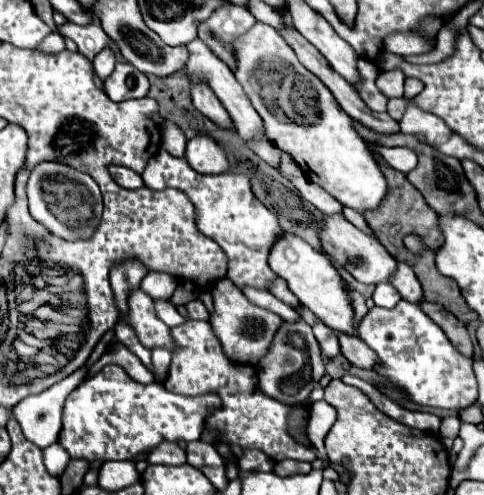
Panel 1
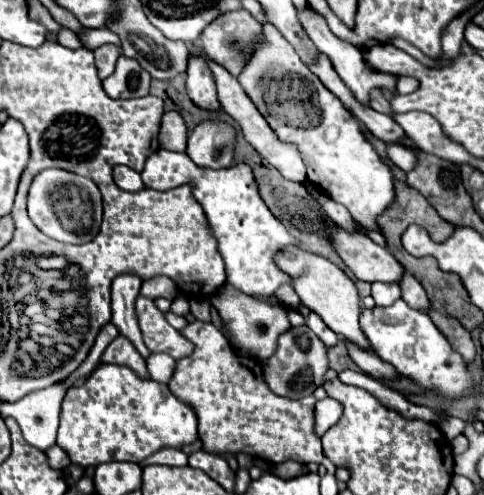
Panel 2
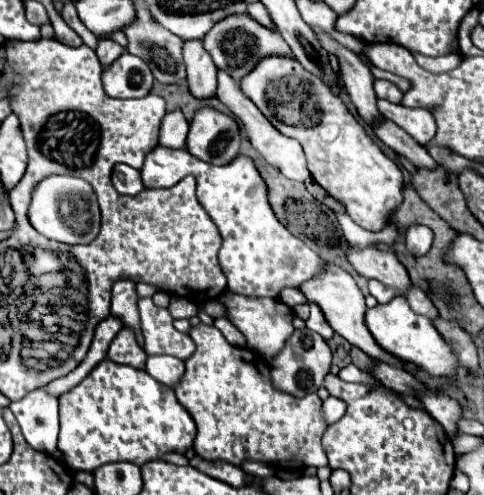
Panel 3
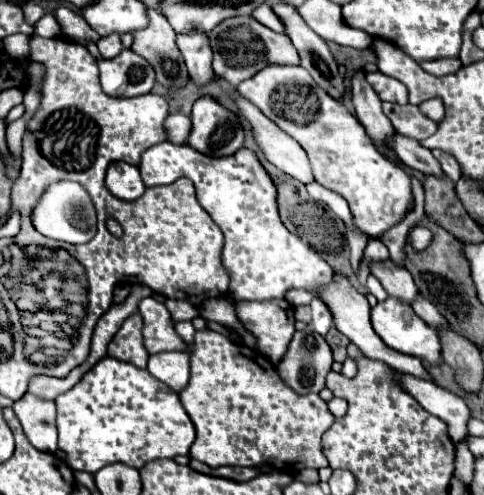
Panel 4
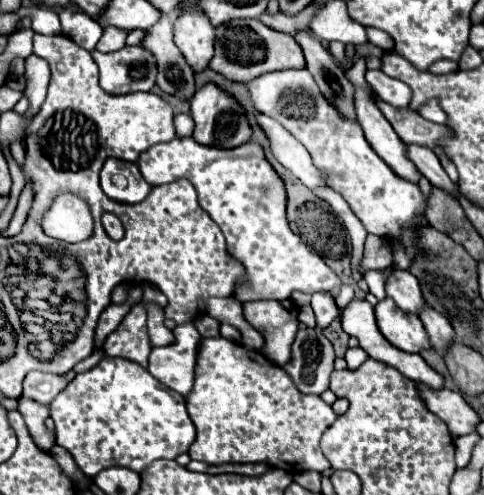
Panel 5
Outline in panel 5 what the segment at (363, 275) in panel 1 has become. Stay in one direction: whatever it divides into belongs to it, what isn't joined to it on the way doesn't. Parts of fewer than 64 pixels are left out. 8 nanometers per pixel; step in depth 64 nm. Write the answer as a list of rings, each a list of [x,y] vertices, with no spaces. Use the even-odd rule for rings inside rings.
[[[392,270],[386,280],[386,294],[410,314],[420,314],[420,308],[426,306],[420,282],[408,270]]]

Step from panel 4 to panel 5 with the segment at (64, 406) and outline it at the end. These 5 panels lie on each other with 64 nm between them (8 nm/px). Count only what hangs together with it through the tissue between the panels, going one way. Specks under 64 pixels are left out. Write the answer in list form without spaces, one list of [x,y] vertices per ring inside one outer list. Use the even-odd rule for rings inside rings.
[[[104,356],[88,372],[76,374],[72,384],[50,402],[50,416],[56,422],[56,442],[74,456],[90,478],[112,466],[142,472],[154,460],[188,452],[196,438],[184,396],[168,390],[146,368],[124,358]]]

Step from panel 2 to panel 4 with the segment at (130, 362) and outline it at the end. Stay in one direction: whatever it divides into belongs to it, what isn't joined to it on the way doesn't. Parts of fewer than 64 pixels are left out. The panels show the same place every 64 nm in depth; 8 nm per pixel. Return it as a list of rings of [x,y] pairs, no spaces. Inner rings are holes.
[[[138,312],[128,316],[128,320],[124,320],[120,330],[114,334],[112,342],[108,344],[108,356],[136,364],[138,368],[146,368],[150,354],[144,348],[142,328],[144,328],[144,320]]]

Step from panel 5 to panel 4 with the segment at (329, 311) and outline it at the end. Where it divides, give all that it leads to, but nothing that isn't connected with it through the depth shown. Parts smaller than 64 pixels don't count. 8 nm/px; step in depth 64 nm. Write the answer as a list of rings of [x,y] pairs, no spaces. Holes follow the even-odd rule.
[[[318,294],[312,298],[310,306],[312,306],[312,330],[324,336],[332,326],[332,314],[328,312],[328,306],[324,304],[324,300],[320,300]]]

